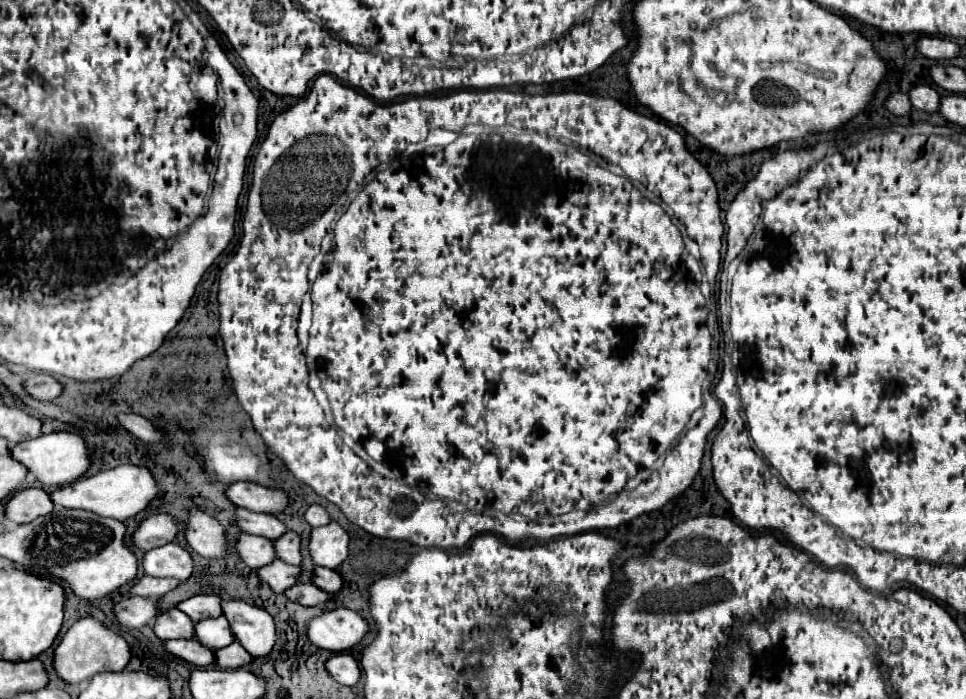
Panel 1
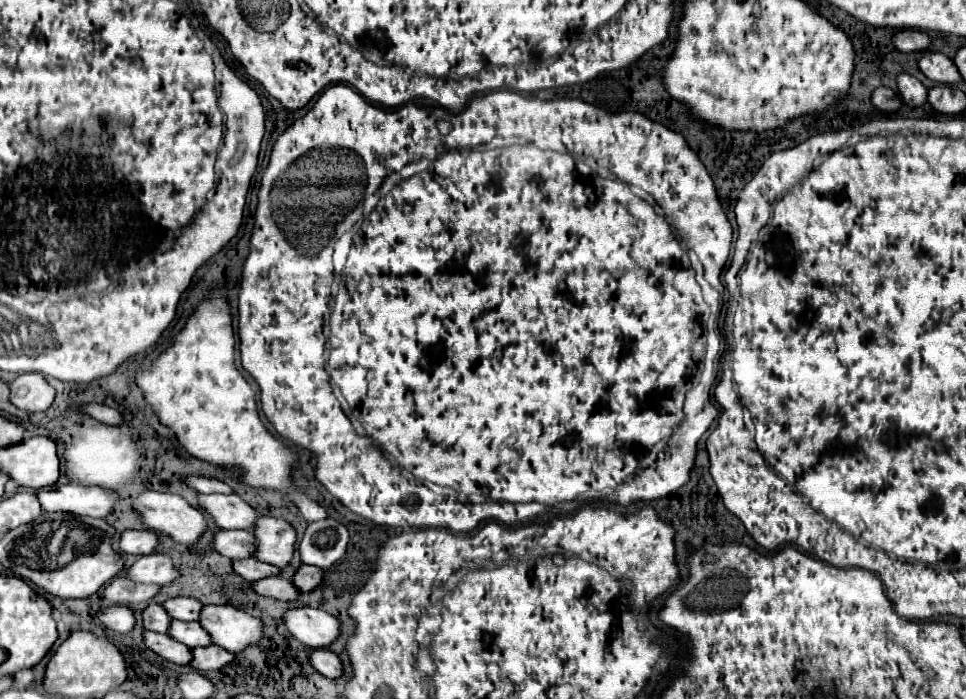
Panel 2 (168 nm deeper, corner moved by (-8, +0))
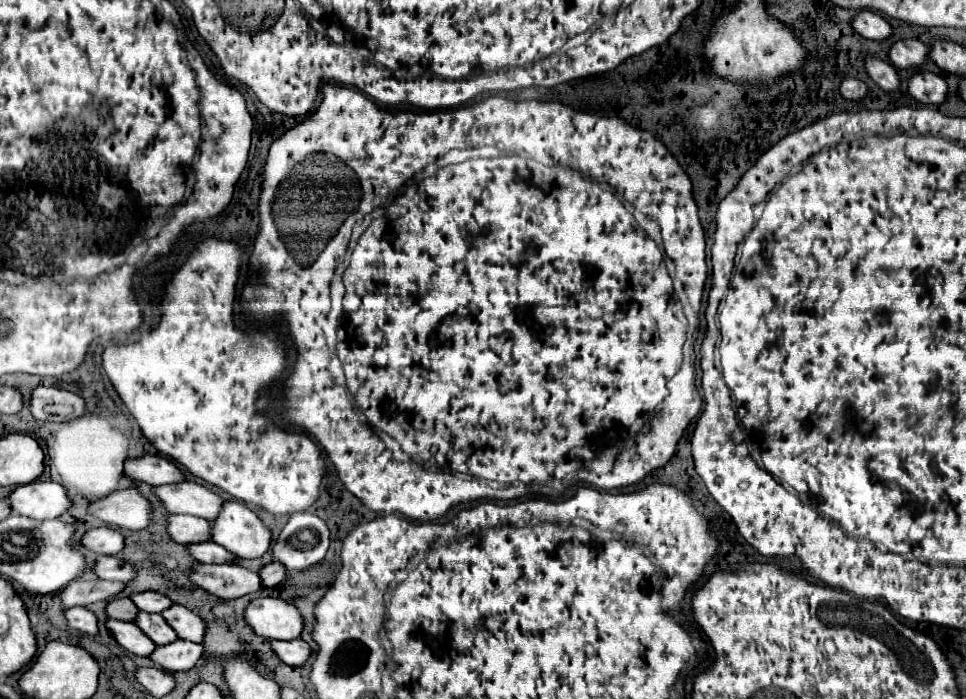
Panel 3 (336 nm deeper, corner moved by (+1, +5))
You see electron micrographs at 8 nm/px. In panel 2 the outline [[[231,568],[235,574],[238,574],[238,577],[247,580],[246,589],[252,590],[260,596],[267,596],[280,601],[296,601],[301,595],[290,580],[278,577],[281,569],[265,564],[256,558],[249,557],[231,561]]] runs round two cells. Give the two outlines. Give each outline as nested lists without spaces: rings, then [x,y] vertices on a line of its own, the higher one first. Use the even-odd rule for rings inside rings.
[[[253,557],[231,561],[231,568],[235,574],[238,574],[238,577],[242,577],[247,582],[262,580],[262,578],[268,578],[270,576],[278,577],[281,571],[281,569],[270,564],[265,564],[265,562],[261,562]]]
[[[277,576],[248,582],[245,588],[252,590],[255,594],[260,594],[260,596],[267,596],[280,601],[296,601],[296,599],[299,599],[299,595],[301,595],[290,580]]]

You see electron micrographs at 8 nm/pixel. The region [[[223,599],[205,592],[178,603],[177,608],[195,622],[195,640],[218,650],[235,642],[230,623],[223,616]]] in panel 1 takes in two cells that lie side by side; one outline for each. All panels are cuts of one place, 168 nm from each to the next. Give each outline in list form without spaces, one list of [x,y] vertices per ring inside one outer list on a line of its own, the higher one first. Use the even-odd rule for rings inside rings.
[[[205,592],[191,596],[187,600],[178,603],[177,608],[197,623],[207,618],[218,618],[223,615],[223,599],[216,594]]]
[[[222,615],[195,623],[195,640],[216,651],[234,643],[235,636],[231,632],[230,623],[227,623],[227,619]]]

